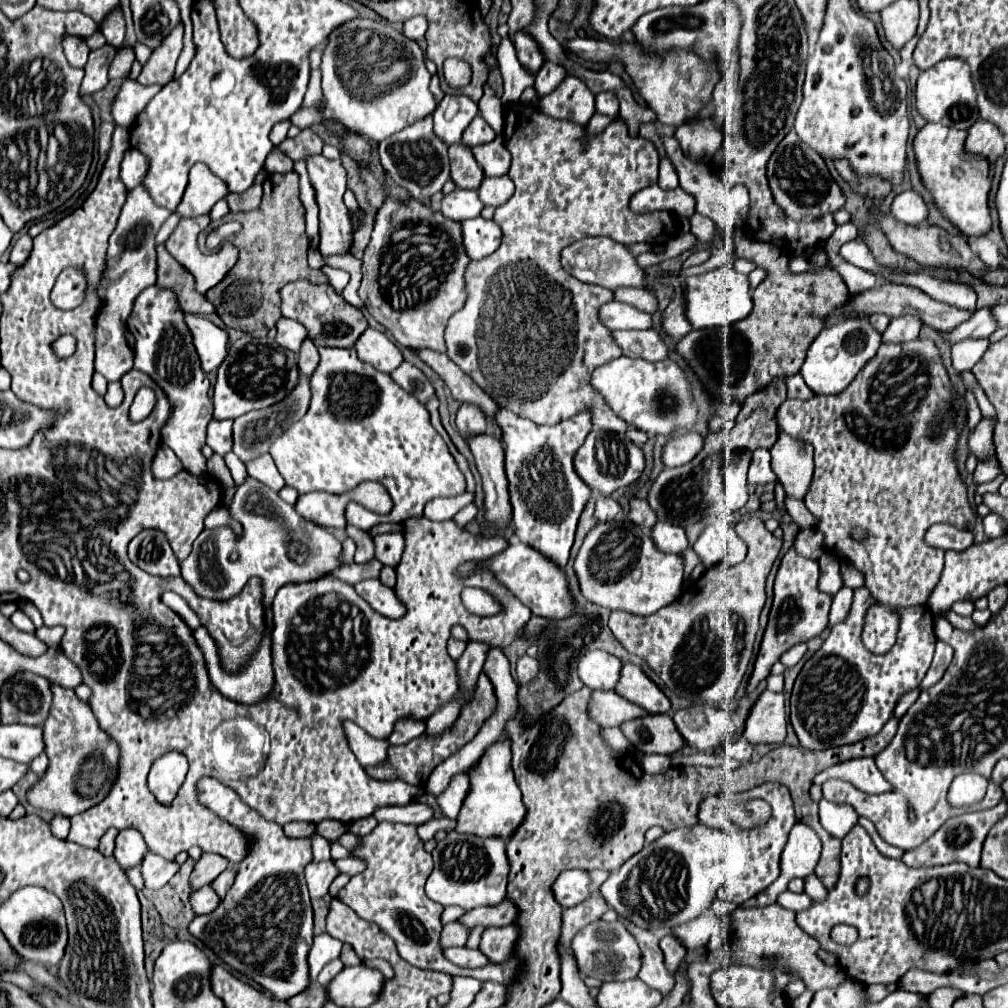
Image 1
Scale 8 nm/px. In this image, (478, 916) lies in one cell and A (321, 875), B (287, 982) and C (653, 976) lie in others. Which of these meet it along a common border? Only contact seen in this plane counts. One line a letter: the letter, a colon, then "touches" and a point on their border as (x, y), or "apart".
A: apart
B: apart
C: apart

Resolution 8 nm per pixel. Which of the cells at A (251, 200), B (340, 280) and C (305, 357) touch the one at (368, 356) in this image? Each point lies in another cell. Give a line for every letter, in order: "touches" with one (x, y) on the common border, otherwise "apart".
A: apart
B: apart
C: apart

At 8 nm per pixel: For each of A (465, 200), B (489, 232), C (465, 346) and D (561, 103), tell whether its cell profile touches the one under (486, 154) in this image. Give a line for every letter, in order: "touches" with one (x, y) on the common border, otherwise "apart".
A: apart
B: apart
C: touches (509, 153)
D: apart

